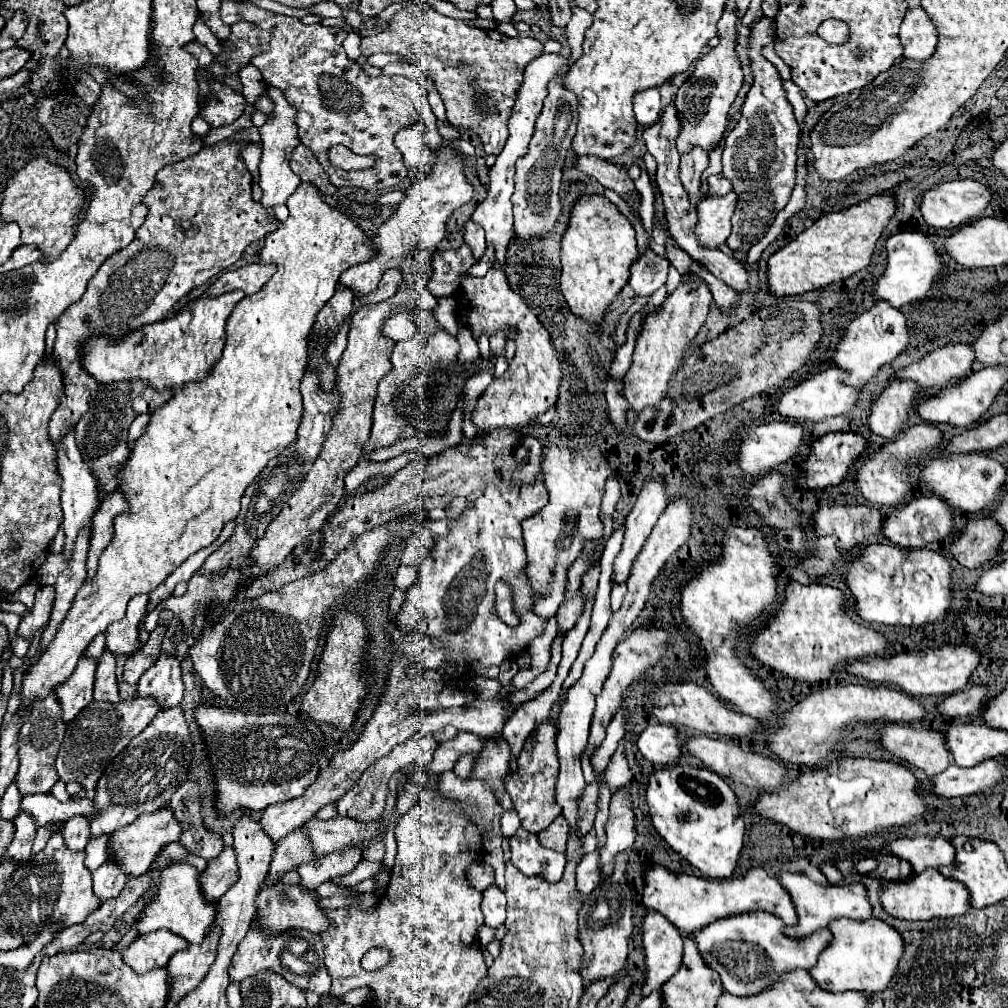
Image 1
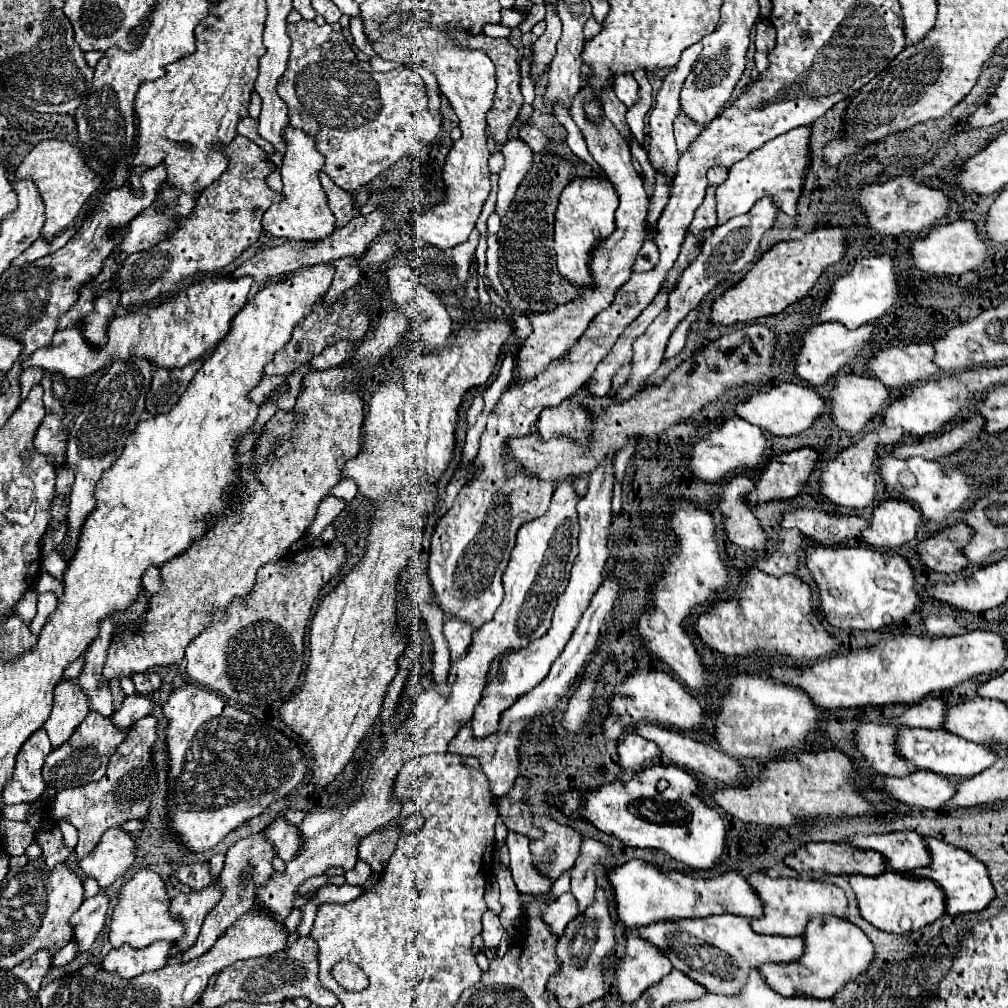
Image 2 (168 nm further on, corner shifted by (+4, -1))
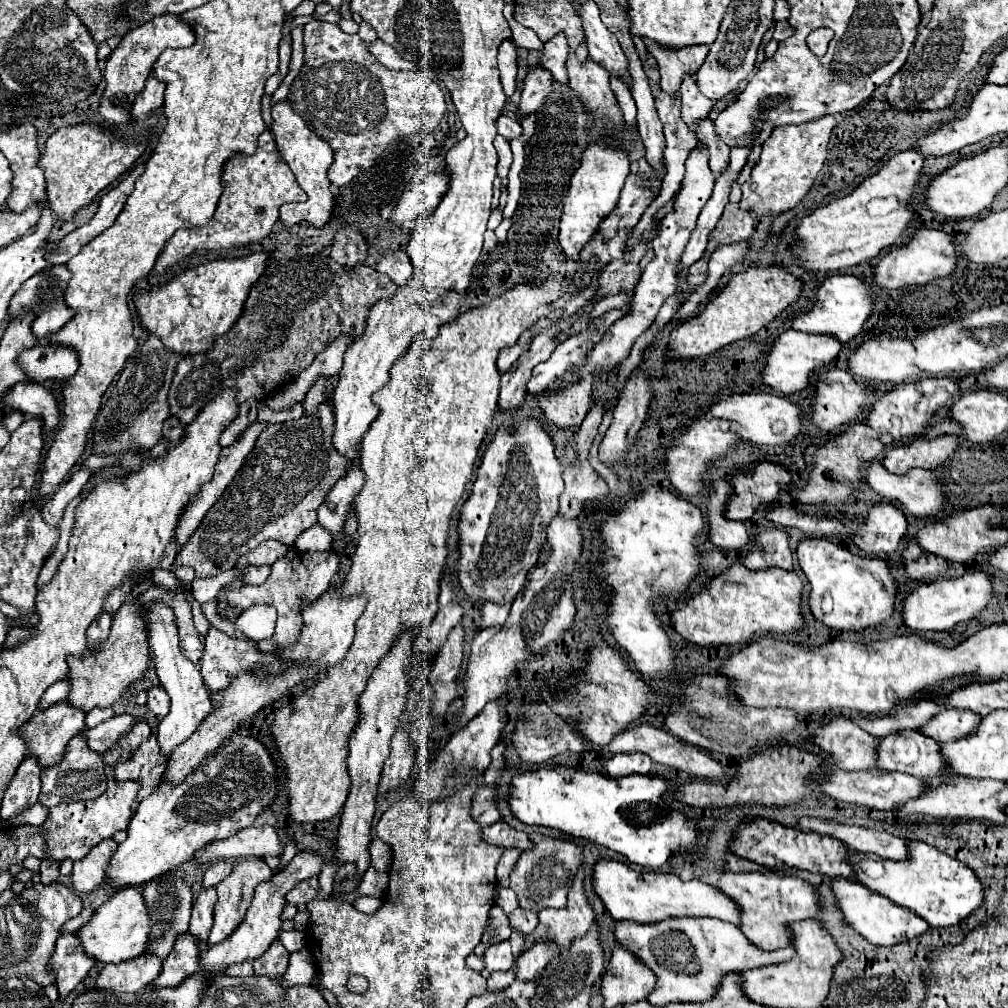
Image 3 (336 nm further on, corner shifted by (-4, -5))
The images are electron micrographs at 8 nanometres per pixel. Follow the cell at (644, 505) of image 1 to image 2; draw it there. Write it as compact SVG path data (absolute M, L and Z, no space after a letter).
M611 578L611 580L605 580L603 586L597 590L597 594L593 596L589 608L585 610L585 614L581 616L579 620L579 626L575 628L571 640L567 642L565 650L561 652L561 656L553 662L551 666L551 672L549 676L537 686L533 688L531 692L527 692L525 696L521 696L511 708L507 708L503 714L501 714L501 720L499 720L499 730L495 734L491 734L489 738L483 738L483 740L477 740L473 738L473 734L465 728L461 728L461 732L457 734L457 740L453 740L449 744L449 752L453 754L461 754L461 756L473 756L479 760L487 780L489 780L489 790L491 790L491 796L493 798L501 798L505 796L515 778L517 778L517 770L519 770L519 754L517 754L517 746L519 746L519 738L523 736L523 730L529 726L531 718L537 716L537 714L543 714L547 710L553 710L559 702L559 698L569 690L569 684L573 682L573 678L577 676L577 672L581 670L581 666L585 664L585 660L589 658L589 654L595 650L597 646L597 638L601 634L601 626L605 624L605 618L611 614L613 610L613 602L619 594L619 582L617 578Z

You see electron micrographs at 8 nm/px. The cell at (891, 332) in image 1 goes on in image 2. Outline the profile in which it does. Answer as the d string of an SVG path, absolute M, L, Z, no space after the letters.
M827 322L827 324L811 326L803 334L799 352L793 358L793 362L795 362L793 374L799 376L809 386L823 386L823 384L827 384L853 358L853 354L857 354L867 342L871 342L871 336L873 336L875 330L877 330L877 326L873 326L873 324L867 324L863 328L859 326L857 330L845 330L845 326L841 326L839 322Z

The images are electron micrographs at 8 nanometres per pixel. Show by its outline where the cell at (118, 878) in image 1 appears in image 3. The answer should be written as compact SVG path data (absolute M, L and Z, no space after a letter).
M67 932L57 938L57 950L49 968L57 972L55 984L61 998L67 996L93 966L93 958L89 958L89 954L81 954L81 946L77 946L77 932Z

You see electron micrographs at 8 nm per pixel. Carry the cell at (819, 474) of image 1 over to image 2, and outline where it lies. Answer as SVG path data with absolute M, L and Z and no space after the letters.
M809 448L771 456L761 468L755 488L745 494L747 504L761 504L771 500L789 500L799 494L817 462L817 452Z

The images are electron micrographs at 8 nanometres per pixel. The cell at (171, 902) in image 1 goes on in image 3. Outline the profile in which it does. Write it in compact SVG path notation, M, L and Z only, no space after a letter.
M133 888L119 890L103 906L95 910L89 924L81 926L77 934L85 952L105 964L111 964L111 962L117 964L117 962L125 962L125 960L141 956L147 950L149 934L151 934L149 908L145 906L143 894Z

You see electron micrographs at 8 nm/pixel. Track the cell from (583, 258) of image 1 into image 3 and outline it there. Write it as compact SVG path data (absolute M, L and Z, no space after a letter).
M609 140L601 142L597 146L591 146L585 152L581 166L571 176L569 192L567 192L563 216L561 216L559 244L563 248L563 254L569 260L579 260L583 246L595 236L599 224L617 208L619 194L625 186L627 174L629 174L629 160L621 150L617 150L613 142Z

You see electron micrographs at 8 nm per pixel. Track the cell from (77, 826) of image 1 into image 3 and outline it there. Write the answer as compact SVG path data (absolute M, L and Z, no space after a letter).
M43 860L41 862L41 882L43 884L51 884L59 878L59 866L61 862L55 862L55 860Z

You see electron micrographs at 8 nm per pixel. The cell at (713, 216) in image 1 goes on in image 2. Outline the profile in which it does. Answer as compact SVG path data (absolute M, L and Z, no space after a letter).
M811 126L793 128L781 138L773 138L773 142L765 142L765 146L753 150L747 158L739 160L729 168L729 178L717 188L717 218L719 224L725 224L733 216L749 212L757 200L769 196L773 204L789 216L797 212L797 198L803 188L803 178L809 168L809 138Z

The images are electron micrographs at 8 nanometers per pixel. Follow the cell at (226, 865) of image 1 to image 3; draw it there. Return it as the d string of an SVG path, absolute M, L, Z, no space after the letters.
M187 932L181 934L181 938L177 938L173 944L173 954L165 958L163 970L151 986L177 986L189 974L193 974L193 970L199 968L199 946L201 942L197 942L197 938Z

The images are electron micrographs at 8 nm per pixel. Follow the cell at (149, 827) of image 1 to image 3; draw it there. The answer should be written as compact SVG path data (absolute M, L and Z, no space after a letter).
M113 838L99 842L85 860L77 860L71 872L73 888L77 892L91 892L97 886L105 882L105 870L109 868L109 862L117 850L117 842Z

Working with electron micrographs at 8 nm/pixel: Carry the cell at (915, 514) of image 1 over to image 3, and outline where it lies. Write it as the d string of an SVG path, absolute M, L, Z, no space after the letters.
M877 504L869 510L863 528L853 534L853 542L867 554L893 554L905 534L905 514L893 504Z

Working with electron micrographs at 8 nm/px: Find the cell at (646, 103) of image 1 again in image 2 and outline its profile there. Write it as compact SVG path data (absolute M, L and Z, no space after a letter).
M613 74L613 82L611 82L613 92L617 94L617 98L625 104L625 106L633 106L637 100L637 82L633 80L633 76L629 74Z

